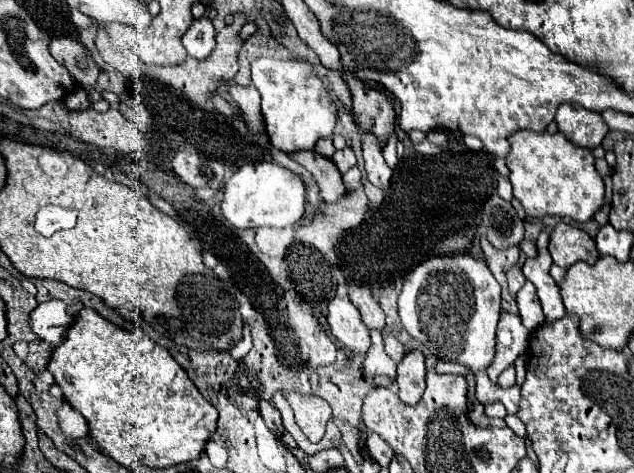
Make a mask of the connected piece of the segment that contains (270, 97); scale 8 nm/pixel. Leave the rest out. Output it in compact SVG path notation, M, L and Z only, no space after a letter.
M261 57L251 63L251 77L253 85L261 93L261 113L273 147L285 153L313 149L317 139L333 135L337 107L309 63Z

